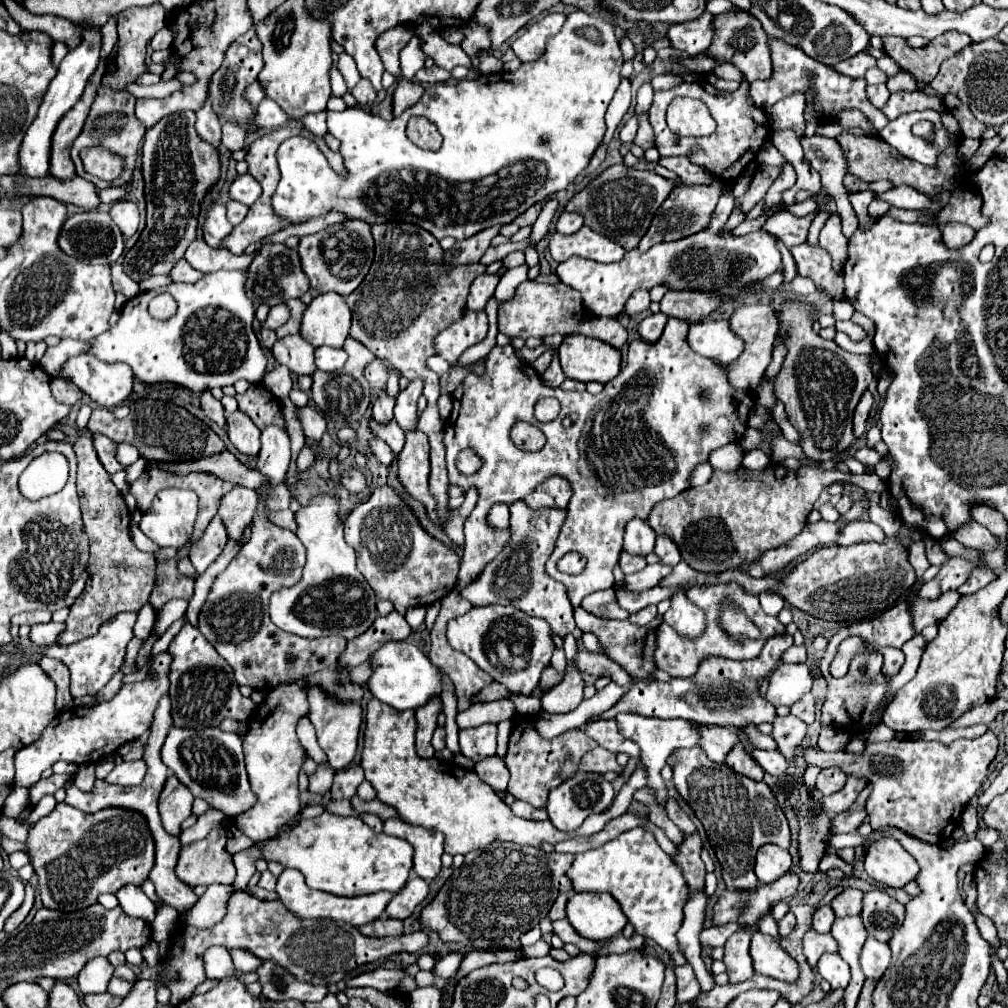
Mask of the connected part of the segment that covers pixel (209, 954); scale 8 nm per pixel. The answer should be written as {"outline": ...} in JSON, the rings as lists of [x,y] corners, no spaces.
{"outline":[[[211,946],[205,954],[203,954],[203,962],[205,962],[205,974],[207,978],[239,978],[243,984],[251,984],[257,978],[245,972],[237,972],[237,968],[233,968],[233,960],[227,952],[225,946]]]}

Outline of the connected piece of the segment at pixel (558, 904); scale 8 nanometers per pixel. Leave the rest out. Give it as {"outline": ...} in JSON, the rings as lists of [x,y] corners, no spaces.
{"outline":[[[561,894],[561,896],[555,900],[555,904],[553,904],[551,912],[549,912],[549,920],[551,920],[551,922],[565,918],[565,904],[567,904],[567,898],[569,898],[569,894]]]}

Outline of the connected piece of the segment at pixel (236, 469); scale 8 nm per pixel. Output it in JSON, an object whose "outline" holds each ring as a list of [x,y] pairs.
{"outline":[[[223,452],[223,454],[211,456],[211,458],[201,458],[201,460],[195,460],[195,462],[181,462],[181,464],[177,462],[177,464],[171,464],[171,466],[165,466],[165,470],[177,472],[177,474],[187,474],[187,472],[195,472],[195,470],[211,472],[217,478],[229,480],[233,484],[243,484],[251,490],[255,486],[259,486],[259,482],[263,482],[263,476],[257,470],[241,464],[231,452]]]}

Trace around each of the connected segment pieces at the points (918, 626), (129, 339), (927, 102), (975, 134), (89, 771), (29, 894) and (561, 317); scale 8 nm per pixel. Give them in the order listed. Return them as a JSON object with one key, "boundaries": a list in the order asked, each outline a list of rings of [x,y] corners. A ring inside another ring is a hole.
{"boundaries":[[[[947,592],[943,594],[943,598],[939,600],[931,600],[931,602],[923,602],[919,598],[909,598],[913,602],[913,618],[915,618],[915,630],[917,634],[927,626],[927,624],[939,624],[943,622],[943,618],[947,618],[947,614],[957,606],[959,602],[959,592]]],[[[245,270],[241,272],[211,272],[205,274],[199,282],[195,284],[183,284],[183,282],[173,282],[169,286],[163,288],[155,288],[149,292],[141,292],[135,298],[127,300],[123,310],[121,310],[121,318],[115,326],[111,326],[107,332],[99,334],[97,338],[89,340],[89,342],[81,342],[81,340],[61,340],[57,346],[47,348],[45,356],[41,358],[39,366],[51,376],[55,378],[55,374],[59,374],[63,370],[63,364],[69,358],[75,358],[79,354],[91,354],[101,362],[113,364],[113,362],[125,362],[131,366],[133,374],[137,380],[145,382],[145,384],[155,384],[155,382],[175,382],[179,386],[189,388],[195,394],[201,394],[205,390],[211,390],[215,386],[223,388],[229,384],[235,384],[237,380],[245,378],[249,384],[261,384],[267,372],[267,358],[259,346],[257,336],[253,334],[253,318],[255,318],[255,308],[251,304],[251,300],[245,296]],[[161,292],[169,292],[171,296],[175,296],[179,310],[177,316],[161,322],[151,318],[151,314],[147,312],[147,304],[151,298],[155,298]]],[[[897,92],[897,94],[891,94],[887,106],[883,106],[883,114],[889,120],[895,120],[901,114],[907,114],[913,110],[935,110],[943,114],[945,112],[943,98],[935,94],[923,94],[923,92]]],[[[947,94],[945,96],[945,106],[947,106],[947,112],[951,112],[957,118],[957,122],[959,122],[965,138],[977,138],[979,140],[983,136],[983,132],[987,130],[987,126],[983,122],[979,122],[971,114],[971,110],[967,106],[963,106],[955,96]]],[[[83,764],[79,766],[77,770],[77,776],[75,776],[75,786],[79,790],[91,790],[93,788],[93,782],[95,782],[95,766],[97,764]]],[[[27,884],[27,886],[25,886],[25,900],[23,900],[23,904],[5,920],[3,930],[5,930],[7,934],[11,934],[13,930],[17,930],[17,926],[27,918],[29,910],[33,908],[33,896],[35,896],[35,890],[33,890],[31,884]]],[[[526,280],[519,285],[515,296],[501,304],[499,308],[499,332],[507,334],[509,338],[519,336],[527,338],[543,338],[554,334],[570,335],[583,334],[589,338],[603,340],[613,348],[621,348],[628,339],[627,329],[615,318],[593,317],[585,320],[584,305],[579,292],[559,282],[558,284],[537,284],[535,280]]]]}

